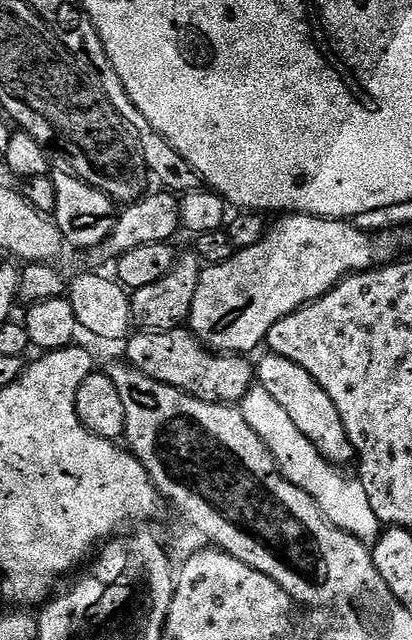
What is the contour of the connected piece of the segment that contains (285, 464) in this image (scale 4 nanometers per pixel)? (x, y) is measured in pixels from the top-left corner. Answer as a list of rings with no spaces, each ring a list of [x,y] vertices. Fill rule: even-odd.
[[[260,387],[249,389],[246,397],[240,403],[244,419],[248,419],[248,427],[260,435],[264,447],[274,457],[278,470],[287,477],[293,485],[308,491],[312,499],[320,507],[320,511],[340,531],[348,531],[356,539],[360,539],[368,547],[373,547],[383,532],[384,526],[376,519],[376,511],[372,511],[372,503],[368,503],[368,495],[364,491],[361,480],[353,476],[345,477],[343,470],[337,465],[331,465],[316,451],[316,447],[307,437],[300,435],[296,423],[292,423],[288,411],[268,395]]]

